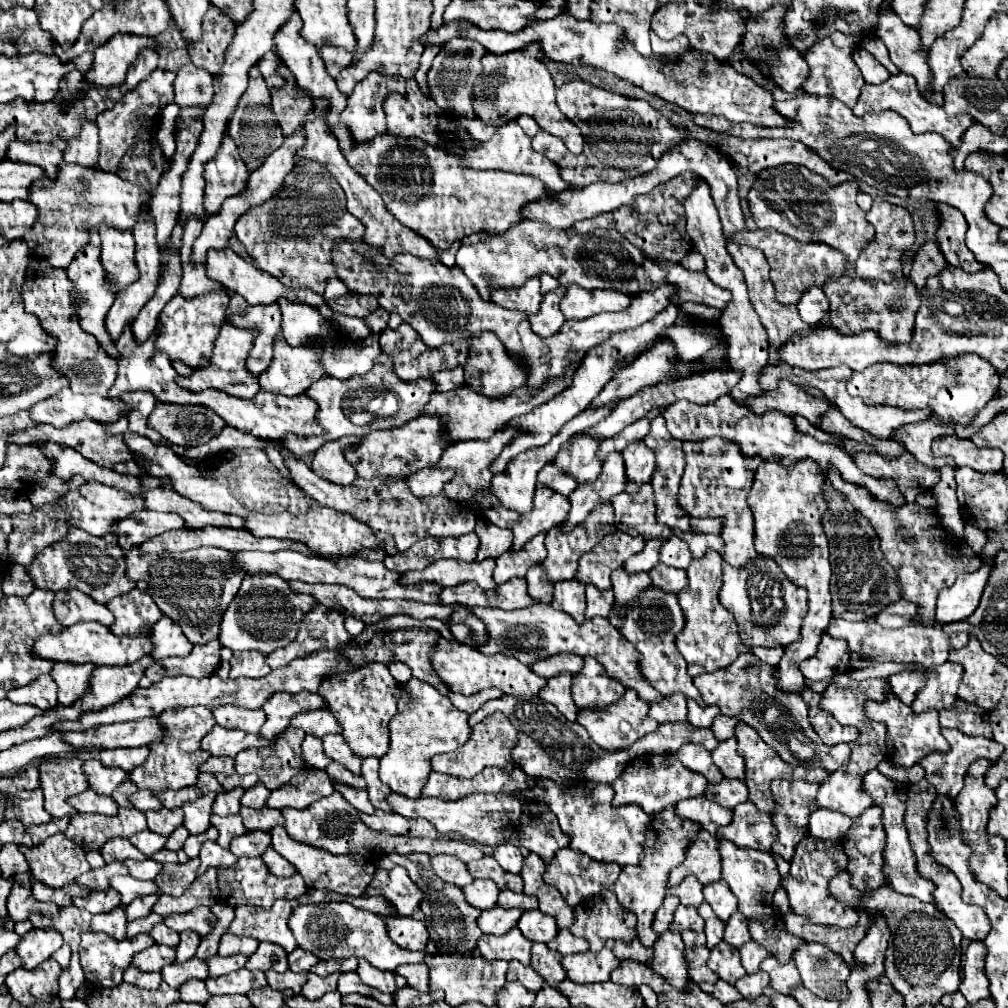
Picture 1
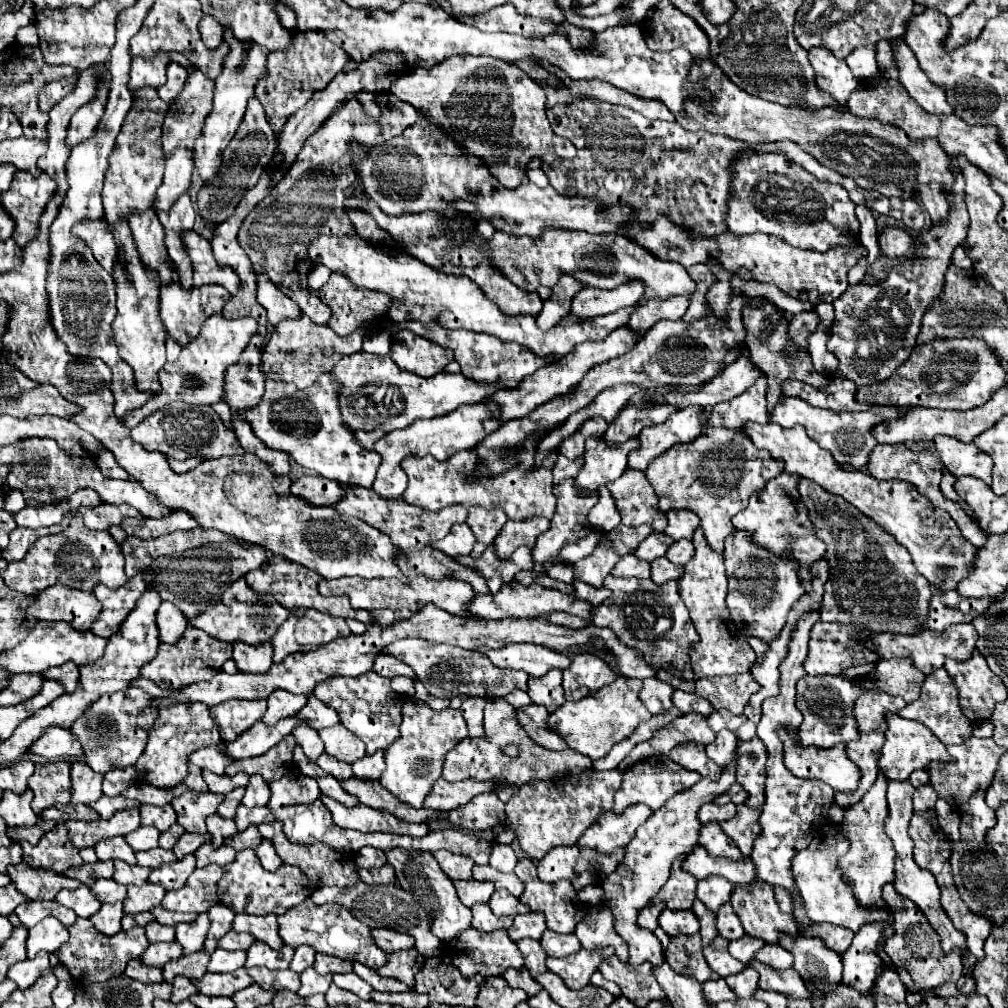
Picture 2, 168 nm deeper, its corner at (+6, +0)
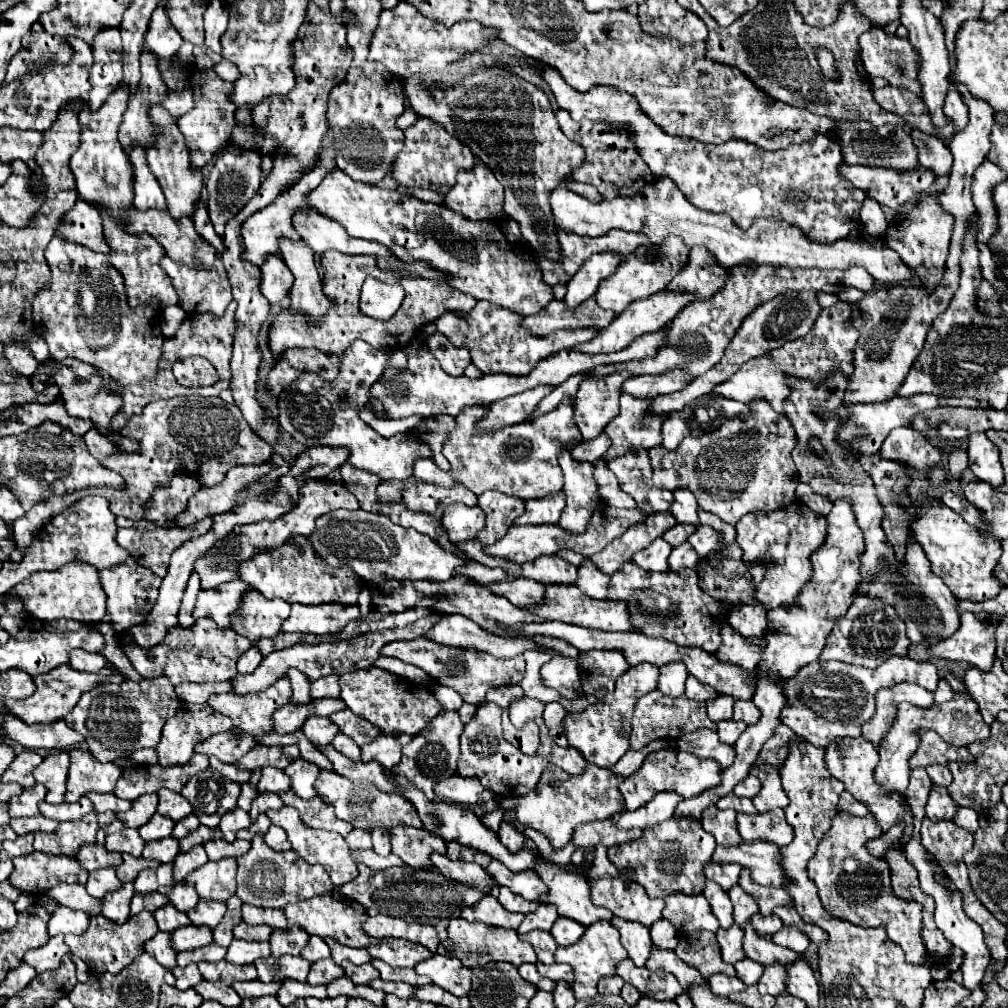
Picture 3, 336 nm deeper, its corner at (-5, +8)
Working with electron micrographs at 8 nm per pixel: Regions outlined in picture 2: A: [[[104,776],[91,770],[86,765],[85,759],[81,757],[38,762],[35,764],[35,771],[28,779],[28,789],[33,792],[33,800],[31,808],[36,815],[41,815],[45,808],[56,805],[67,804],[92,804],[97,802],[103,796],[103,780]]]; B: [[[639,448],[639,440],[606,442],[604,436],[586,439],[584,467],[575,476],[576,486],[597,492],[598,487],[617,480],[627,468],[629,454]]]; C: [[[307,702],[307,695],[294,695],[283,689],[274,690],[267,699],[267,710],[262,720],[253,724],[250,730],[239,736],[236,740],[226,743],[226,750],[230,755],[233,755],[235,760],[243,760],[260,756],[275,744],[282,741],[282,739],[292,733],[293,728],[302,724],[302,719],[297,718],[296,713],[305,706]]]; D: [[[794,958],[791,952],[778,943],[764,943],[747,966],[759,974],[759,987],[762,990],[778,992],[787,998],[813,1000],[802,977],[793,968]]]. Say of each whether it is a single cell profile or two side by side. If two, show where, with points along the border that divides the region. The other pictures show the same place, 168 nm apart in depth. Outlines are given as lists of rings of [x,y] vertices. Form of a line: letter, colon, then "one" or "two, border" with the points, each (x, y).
A: two, border (69, 760), (70, 781), (70, 802)
B: one
C: two, border (295, 715), (287, 715), (269, 724), (260, 721)
D: two, border (755, 957), (777, 969), (787, 966), (792, 967)

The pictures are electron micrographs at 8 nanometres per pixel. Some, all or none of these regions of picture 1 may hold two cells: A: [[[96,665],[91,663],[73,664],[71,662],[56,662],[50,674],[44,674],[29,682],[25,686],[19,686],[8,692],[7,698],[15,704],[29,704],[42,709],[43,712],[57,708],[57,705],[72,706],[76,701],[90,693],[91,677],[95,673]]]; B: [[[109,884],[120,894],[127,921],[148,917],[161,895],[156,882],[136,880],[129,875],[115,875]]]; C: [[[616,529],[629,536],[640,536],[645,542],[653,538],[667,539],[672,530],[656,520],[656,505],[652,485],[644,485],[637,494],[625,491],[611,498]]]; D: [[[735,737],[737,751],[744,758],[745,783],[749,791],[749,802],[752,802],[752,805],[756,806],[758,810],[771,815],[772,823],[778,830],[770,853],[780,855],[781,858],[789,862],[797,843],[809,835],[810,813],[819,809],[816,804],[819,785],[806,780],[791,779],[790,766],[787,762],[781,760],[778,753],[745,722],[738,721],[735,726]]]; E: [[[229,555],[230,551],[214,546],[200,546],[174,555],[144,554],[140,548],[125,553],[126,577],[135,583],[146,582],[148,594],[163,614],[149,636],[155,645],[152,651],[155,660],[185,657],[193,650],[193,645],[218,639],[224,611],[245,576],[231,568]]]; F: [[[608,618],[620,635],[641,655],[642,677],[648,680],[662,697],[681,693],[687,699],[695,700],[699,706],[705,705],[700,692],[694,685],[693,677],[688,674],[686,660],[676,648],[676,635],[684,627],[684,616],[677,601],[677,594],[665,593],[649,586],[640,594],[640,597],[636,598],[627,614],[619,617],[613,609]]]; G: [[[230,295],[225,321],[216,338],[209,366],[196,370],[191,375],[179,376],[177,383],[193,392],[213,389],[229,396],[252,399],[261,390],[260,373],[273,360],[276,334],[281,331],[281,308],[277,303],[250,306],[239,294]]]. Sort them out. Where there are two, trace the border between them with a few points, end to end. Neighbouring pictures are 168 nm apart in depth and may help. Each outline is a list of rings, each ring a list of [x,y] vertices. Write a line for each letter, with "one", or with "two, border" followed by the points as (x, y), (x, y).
A: two, border (50, 674), (56, 685), (58, 704)
B: two, border (158, 893), (136, 897), (124, 906)
C: one
D: two, border (789, 778), (776, 777), (770, 783), (771, 793), (776, 804), (772, 815)
E: two, border (163, 615), (169, 617), (193, 644)
F: one
G: two, border (225, 321), (251, 333), (252, 346), (246, 358), (246, 366), (258, 375)

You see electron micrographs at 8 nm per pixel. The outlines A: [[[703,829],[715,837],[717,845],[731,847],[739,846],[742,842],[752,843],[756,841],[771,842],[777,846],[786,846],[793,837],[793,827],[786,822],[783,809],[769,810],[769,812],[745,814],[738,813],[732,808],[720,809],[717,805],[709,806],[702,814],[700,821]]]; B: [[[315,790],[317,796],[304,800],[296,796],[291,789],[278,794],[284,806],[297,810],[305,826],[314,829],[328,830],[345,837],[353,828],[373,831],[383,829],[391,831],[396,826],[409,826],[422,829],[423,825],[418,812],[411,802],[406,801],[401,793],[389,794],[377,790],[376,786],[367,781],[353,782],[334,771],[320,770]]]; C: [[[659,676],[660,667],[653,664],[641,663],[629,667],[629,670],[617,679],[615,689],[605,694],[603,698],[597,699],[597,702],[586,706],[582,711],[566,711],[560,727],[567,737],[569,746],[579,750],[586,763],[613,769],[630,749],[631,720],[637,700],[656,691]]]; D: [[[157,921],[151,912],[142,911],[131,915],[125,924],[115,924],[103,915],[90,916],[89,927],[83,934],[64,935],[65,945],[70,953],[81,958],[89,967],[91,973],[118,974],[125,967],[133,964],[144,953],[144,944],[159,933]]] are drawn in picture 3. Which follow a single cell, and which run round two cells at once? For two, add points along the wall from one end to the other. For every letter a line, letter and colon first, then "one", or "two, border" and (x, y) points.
A: two, border (738, 813), (735, 816), (735, 822), (742, 840)
B: two, border (317, 796), (327, 801), (333, 807), (334, 813), (353, 827)
C: one
D: one

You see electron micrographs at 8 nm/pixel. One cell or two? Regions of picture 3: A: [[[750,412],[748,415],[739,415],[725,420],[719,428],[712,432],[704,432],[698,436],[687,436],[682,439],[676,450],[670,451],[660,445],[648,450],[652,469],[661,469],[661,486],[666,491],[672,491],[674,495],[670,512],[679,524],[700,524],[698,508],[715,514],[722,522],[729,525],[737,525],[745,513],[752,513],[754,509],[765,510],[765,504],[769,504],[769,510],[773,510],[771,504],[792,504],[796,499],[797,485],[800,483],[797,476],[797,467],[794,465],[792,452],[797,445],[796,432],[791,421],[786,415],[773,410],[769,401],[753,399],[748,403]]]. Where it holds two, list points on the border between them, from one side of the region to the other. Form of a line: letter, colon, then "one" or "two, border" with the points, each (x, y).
A: two, border (672, 491), (679, 487), (688, 489), (696, 498), (699, 506)

